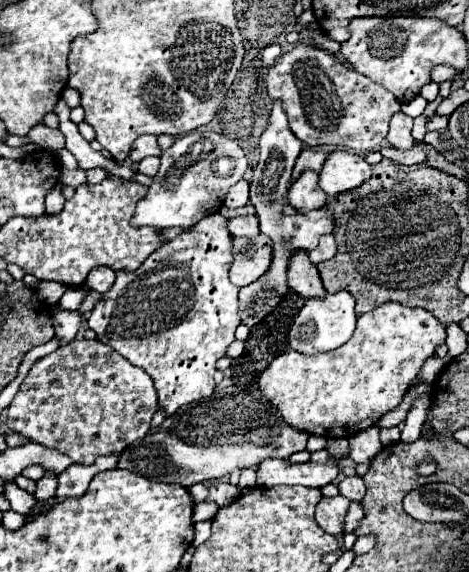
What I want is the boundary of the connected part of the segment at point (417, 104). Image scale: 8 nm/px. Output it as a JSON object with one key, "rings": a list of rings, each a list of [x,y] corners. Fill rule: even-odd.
{"rings":[[[415,96],[411,102],[401,104],[401,112],[407,114],[407,116],[411,116],[411,118],[415,118],[415,116],[421,116],[421,112],[425,110],[425,106],[427,106],[427,100],[421,98],[421,96]]]}

